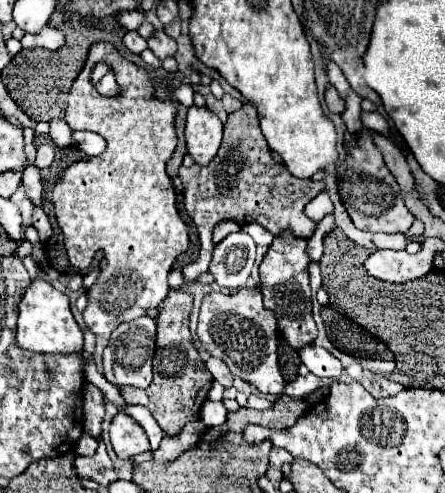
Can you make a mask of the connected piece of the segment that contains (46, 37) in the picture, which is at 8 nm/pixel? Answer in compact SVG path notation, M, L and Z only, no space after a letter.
M43 27L39 33L31 35L27 33L23 39L21 39L21 45L23 49L35 49L35 47L47 47L47 49L59 49L61 45L65 43L65 37L61 31L53 29L53 27Z

